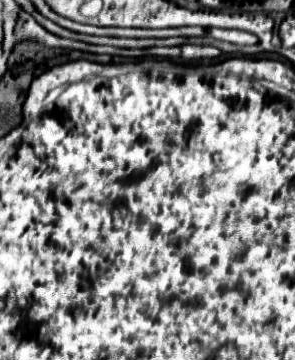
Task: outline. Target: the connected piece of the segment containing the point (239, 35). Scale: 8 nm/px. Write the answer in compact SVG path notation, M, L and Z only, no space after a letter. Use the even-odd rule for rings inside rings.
M213 28L209 30L211 38L215 40L223 40L223 42L231 42L231 44L257 44L257 36L251 32L243 32L243 30L221 30L221 28Z

